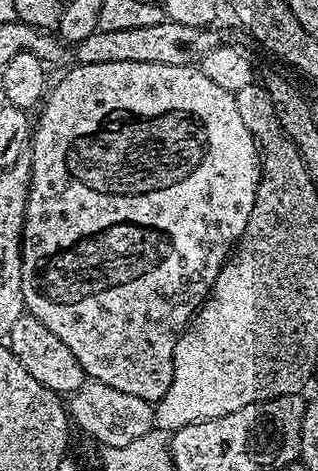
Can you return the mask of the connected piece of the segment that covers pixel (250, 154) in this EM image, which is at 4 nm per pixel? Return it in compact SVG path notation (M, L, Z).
M93 63L92 65L76 64L75 69L71 69L59 82L54 82L53 88L45 98L42 106L43 114L37 117L37 124L33 129L31 148L29 150L29 162L31 161L31 190L27 200L27 211L25 217L25 227L23 228L23 270L21 271L21 291L23 292L22 304L27 305L26 312L32 317L36 317L73 355L77 355L77 363L81 363L84 374L91 381L99 381L102 385L117 387L117 391L125 391L125 395L137 395L137 399L145 399L152 403L157 403L169 391L169 383L173 383L173 351L177 347L177 339L183 330L190 325L192 318L204 305L207 296L211 293L211 288L215 286L217 275L221 271L227 258L231 256L236 248L236 242L245 231L246 223L249 222L249 215L253 215L253 207L257 199L257 187L259 178L263 175L261 164L261 150L255 135L245 127L241 119L241 111L237 111L237 99L235 94L223 81L214 81L203 74L202 68L192 65L162 65L161 63Z

